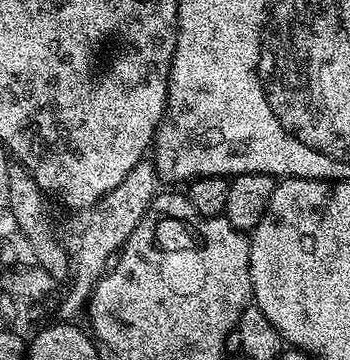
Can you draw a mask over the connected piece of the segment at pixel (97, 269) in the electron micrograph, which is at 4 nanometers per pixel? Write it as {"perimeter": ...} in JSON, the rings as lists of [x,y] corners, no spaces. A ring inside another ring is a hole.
{"perimeter":[[[144,159],[135,165],[115,189],[111,189],[86,214],[87,221],[83,227],[77,251],[74,250],[71,260],[69,291],[66,290],[63,300],[55,315],[60,322],[74,322],[77,315],[84,312],[90,297],[97,287],[98,281],[105,274],[112,256],[125,243],[127,237],[135,231],[144,213],[150,207],[151,201],[158,194],[159,176],[152,160]]]}

